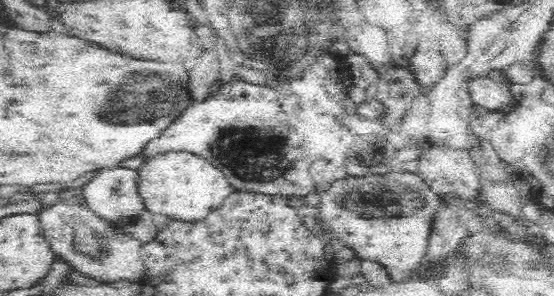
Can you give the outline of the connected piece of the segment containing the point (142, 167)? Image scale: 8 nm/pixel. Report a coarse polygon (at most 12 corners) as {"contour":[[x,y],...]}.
{"contour":[[162,149],[134,164],[137,199],[200,223],[237,192],[211,160]]}

